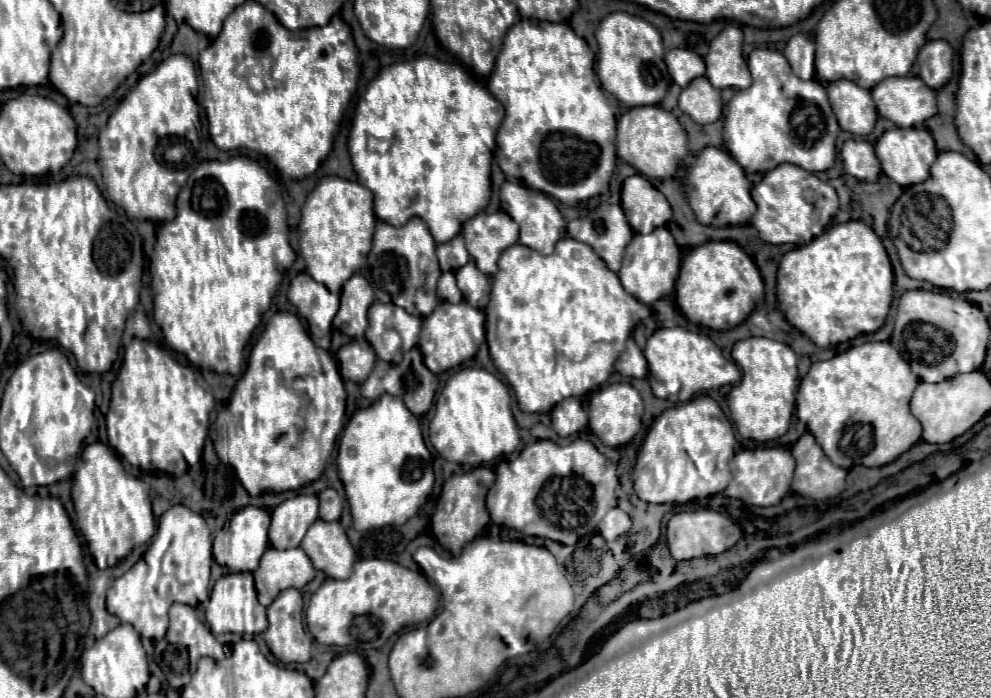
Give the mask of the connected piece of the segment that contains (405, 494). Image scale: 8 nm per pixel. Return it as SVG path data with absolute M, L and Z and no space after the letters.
M383 395L349 419L341 435L337 467L357 531L403 525L433 489L431 453L425 447L419 419L407 411L403 399L393 395Z

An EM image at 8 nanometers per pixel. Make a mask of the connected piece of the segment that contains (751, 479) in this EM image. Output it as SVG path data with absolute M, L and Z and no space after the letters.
M785 447L745 449L737 453L733 459L733 479L727 485L725 495L733 499L741 499L745 505L755 505L755 507L777 505L789 493L793 469L795 469L795 459L791 451Z

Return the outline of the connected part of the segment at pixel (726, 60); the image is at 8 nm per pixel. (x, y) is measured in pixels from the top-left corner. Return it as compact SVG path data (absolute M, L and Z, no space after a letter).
M725 27L709 45L705 57L707 79L715 89L747 89L751 85L751 73L743 59L743 31L741 27Z

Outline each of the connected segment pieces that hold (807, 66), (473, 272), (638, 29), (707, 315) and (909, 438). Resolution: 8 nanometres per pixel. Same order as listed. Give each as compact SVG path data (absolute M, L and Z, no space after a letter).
M793 35L787 41L785 47L785 57L791 65L791 69L795 71L795 75L799 75L803 81L813 81L815 79L815 41L809 35Z
M467 263L467 267L461 267L457 273L457 285L463 293L463 299L479 309L485 309L489 303L489 293L491 293L491 279L489 275L483 275L475 263Z
M615 11L599 23L595 39L599 45L597 77L603 90L627 107L659 105L663 101L671 85L671 77L665 65L665 47L661 33L651 23L625 11Z
M733 241L703 243L691 249L681 263L677 305L691 323L715 331L733 329L749 317L761 297L764 297L764 283L759 269L754 260Z
M863 343L829 361L817 361L811 365L797 391L797 417L807 425L809 433L835 465L843 469L851 469L855 465L883 467L921 439L921 423L909 411L909 401L917 383L919 377L909 369L891 343Z

